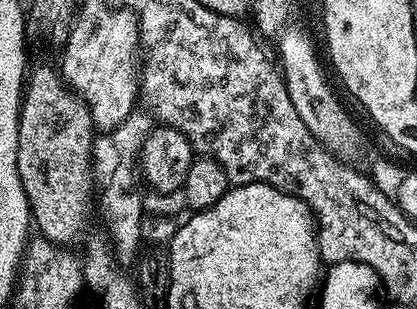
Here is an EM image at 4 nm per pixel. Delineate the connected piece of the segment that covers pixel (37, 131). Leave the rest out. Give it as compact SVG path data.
M40 64L29 71L20 101L18 122L18 178L28 199L31 223L41 237L52 244L72 246L84 236L92 220L94 204L94 171L92 163L92 141L94 125L88 104L78 93L68 87L63 75L48 64Z

